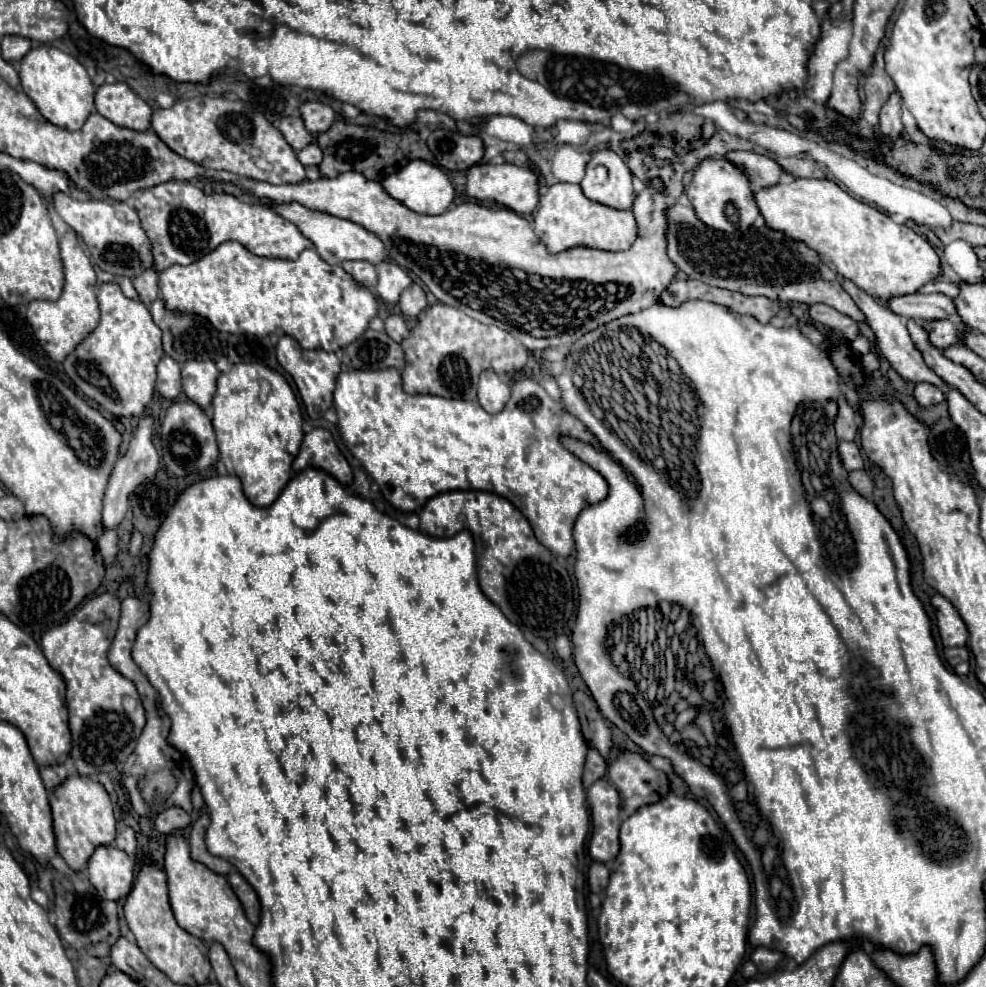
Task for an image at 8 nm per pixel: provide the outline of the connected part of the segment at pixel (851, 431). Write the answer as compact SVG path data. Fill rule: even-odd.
M840 398L838 400L838 416L836 416L836 436L840 440L854 440L858 428L856 428L856 422L854 422L854 410L848 406L846 398Z

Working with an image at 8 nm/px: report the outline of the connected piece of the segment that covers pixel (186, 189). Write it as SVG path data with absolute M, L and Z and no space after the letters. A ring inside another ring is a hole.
M166 182L142 190L134 198L134 210L152 242L154 268L158 272L174 264L188 266L226 240L236 240L252 254L266 258L296 260L302 250L312 248L312 242L308 242L292 222L280 218L272 208L226 192L206 192L204 188L186 182Z

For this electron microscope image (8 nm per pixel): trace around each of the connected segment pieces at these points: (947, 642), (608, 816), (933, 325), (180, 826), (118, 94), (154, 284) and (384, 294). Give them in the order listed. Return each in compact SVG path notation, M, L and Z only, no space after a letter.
M940 594L932 598L932 606L936 608L936 622L944 646L966 646L968 628L960 618L958 610L944 596L940 598Z
M600 778L588 788L588 806L592 812L588 852L598 862L612 862L620 852L620 796L606 778Z
M950 320L924 322L924 326L928 326L928 334L930 334L930 338L932 338L932 344L934 344L938 350L946 350L946 348L950 348L950 346L954 346L954 344L960 344L964 332L970 330L964 322L954 324L954 322L950 322Z
M178 806L168 808L168 810L164 810L162 814L158 814L158 816L154 818L154 826L156 826L156 830L162 832L162 834L180 832L180 830L184 830L188 824L190 824L190 816L188 816L184 810L180 810Z
M126 82L102 84L96 90L96 108L110 122L144 132L150 128L152 106L144 102Z
M148 268L142 274L134 276L132 284L138 290L144 304L150 304L152 300L158 298L158 274L156 274L154 268Z
M392 260L376 264L376 270L378 270L378 284L376 284L378 296L388 304L396 304L402 290L412 284L410 276L404 272L404 268L400 268Z

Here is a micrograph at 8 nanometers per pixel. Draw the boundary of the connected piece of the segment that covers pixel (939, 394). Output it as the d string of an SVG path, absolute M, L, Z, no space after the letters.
M920 382L920 384L916 384L914 398L918 400L920 406L932 406L932 404L938 404L938 402L944 400L944 392L934 384Z

